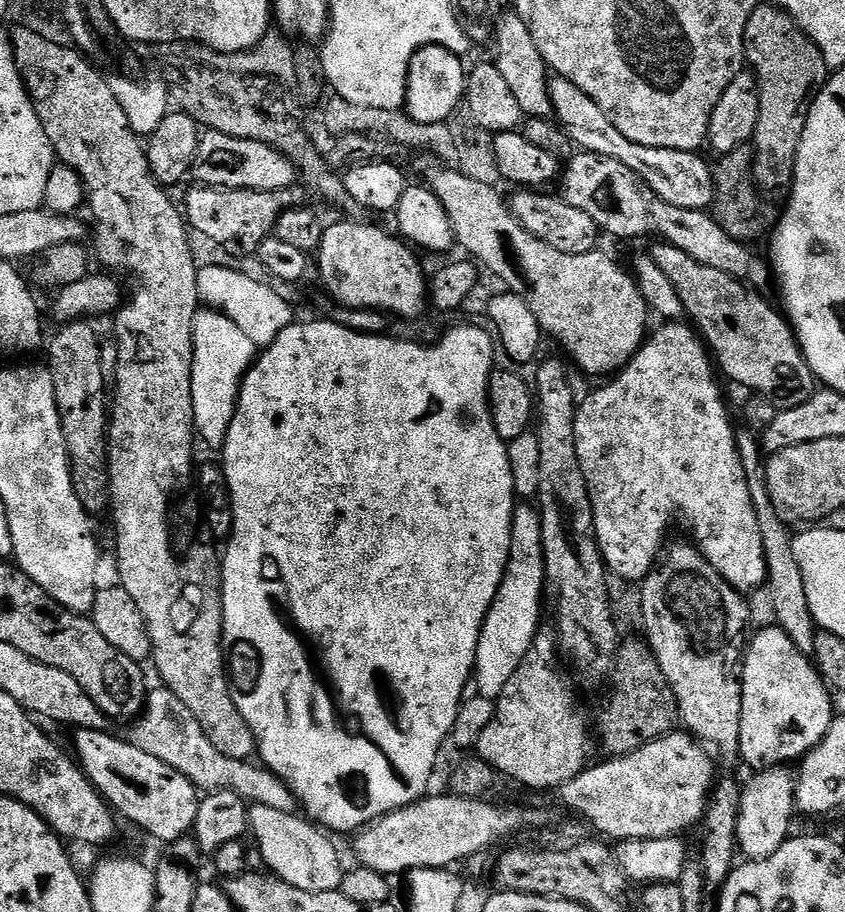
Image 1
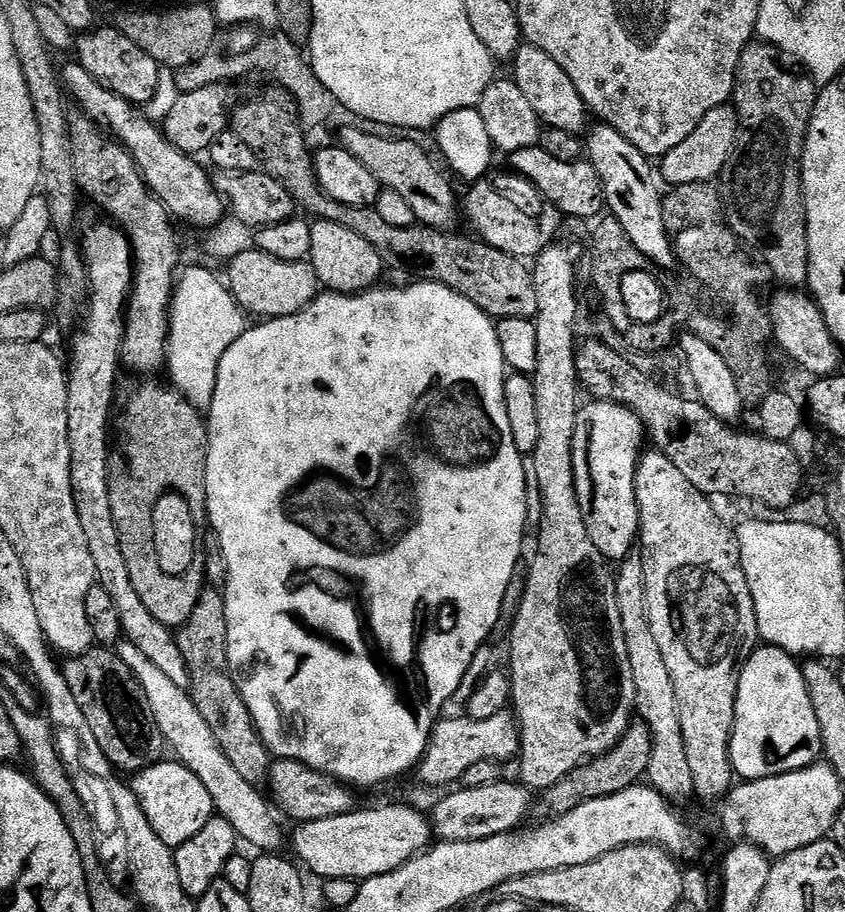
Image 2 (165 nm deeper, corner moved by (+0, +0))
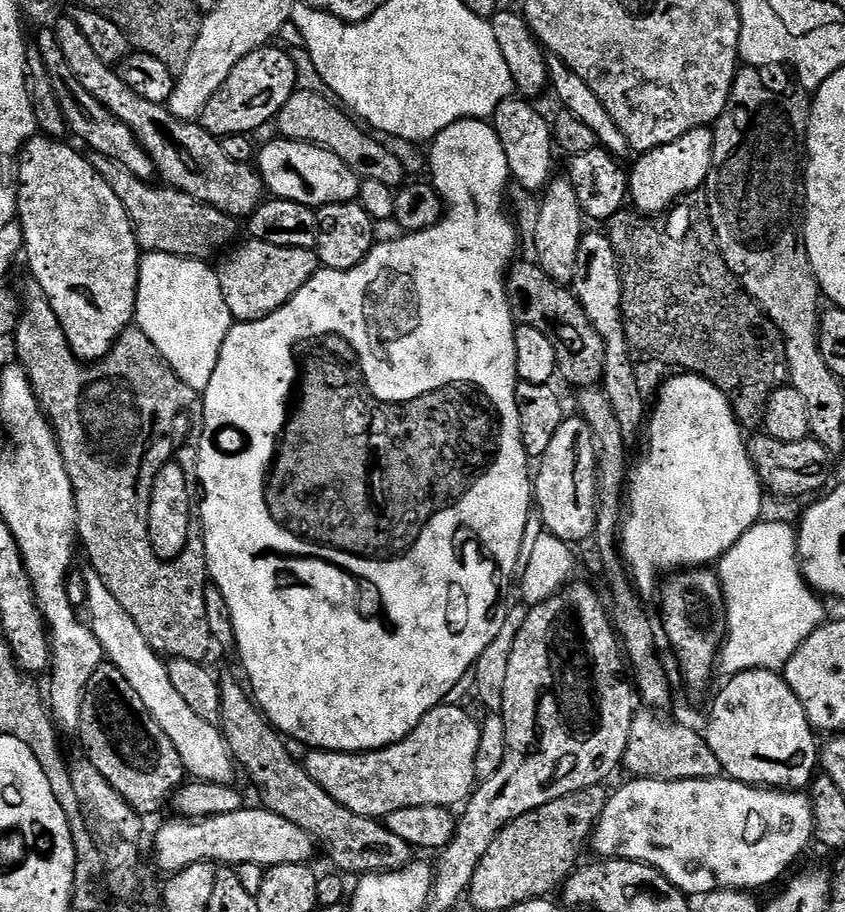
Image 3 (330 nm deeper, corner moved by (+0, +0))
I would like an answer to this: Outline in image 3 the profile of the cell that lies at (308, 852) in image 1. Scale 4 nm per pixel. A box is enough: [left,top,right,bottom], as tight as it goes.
[82,566,238,784]

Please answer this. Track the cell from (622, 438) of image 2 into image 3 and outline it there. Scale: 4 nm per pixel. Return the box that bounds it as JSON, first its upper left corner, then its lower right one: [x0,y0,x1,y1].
[534,414,596,545]

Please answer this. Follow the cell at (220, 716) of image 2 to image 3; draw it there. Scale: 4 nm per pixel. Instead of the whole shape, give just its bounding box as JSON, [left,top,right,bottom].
[220,678,414,873]

